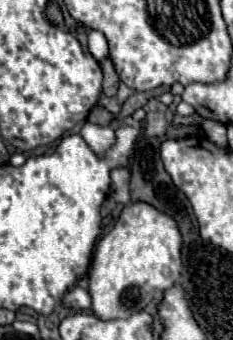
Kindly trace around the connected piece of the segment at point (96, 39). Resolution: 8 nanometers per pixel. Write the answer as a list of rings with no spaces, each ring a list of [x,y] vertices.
[[[91,31],[91,33],[89,33],[87,49],[89,49],[89,53],[91,53],[97,61],[99,61],[99,59],[103,59],[103,57],[107,55],[107,51],[109,51],[105,37],[103,37],[101,33],[97,33],[97,31]]]

